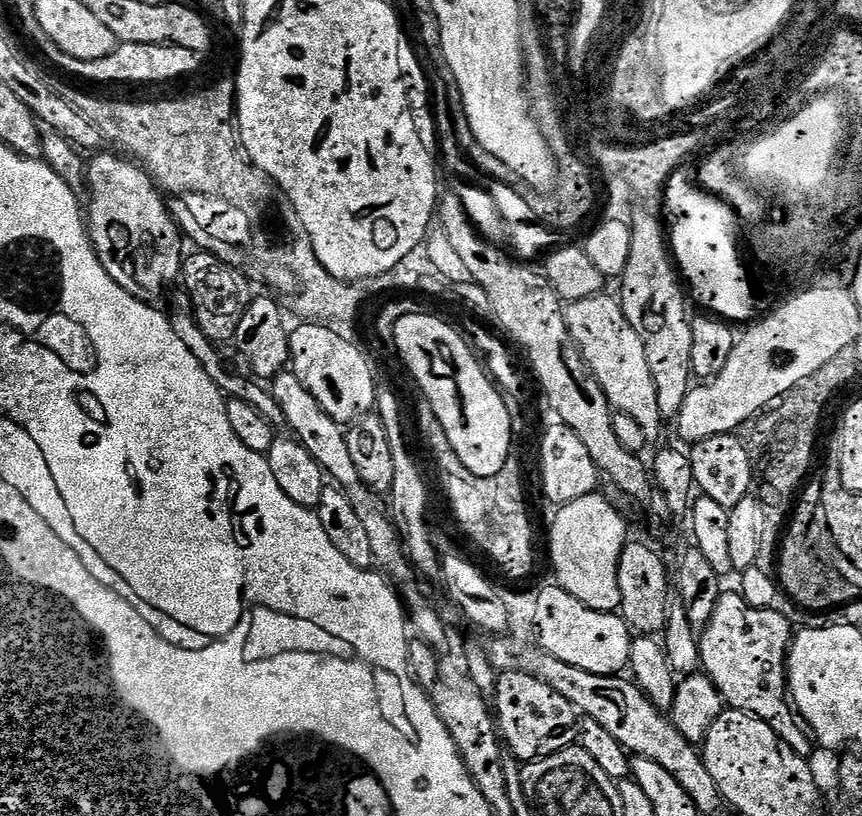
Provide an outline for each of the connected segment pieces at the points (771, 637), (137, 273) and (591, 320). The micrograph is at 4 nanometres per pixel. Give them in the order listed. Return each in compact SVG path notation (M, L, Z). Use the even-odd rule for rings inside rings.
M725 591L718 598L718 606L710 618L710 622L699 633L700 665L703 674L712 680L720 692L720 699L729 709L745 712L770 726L786 746L790 746L802 757L811 757L814 741L806 731L797 711L790 703L788 695L788 650L792 643L794 628L775 607L756 609L748 605L739 591Z
M96 154L86 168L86 184L92 187L92 201L86 204L86 227L92 237L92 248L98 254L106 274L122 286L134 298L145 302L156 302L167 284L172 284L182 276L182 233L176 219L168 211L161 189L154 183L152 176L139 163L131 159L119 160L116 156Z
M601 294L577 300L567 305L566 315L570 334L580 347L588 369L592 371L594 378L598 378L608 403L616 412L630 414L630 418L634 418L638 426L642 426L648 441L655 442L666 425L666 419L659 409L654 378L651 377L646 360L646 346L626 320L619 299L611 300L608 294Z

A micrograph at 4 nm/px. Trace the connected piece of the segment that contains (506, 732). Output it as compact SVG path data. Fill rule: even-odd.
M501 671L496 677L494 693L494 719L498 725L499 735L520 762L531 762L542 756L561 752L563 748L571 748L577 743L576 726L578 713L576 708L562 698L550 686L538 678L525 672Z

